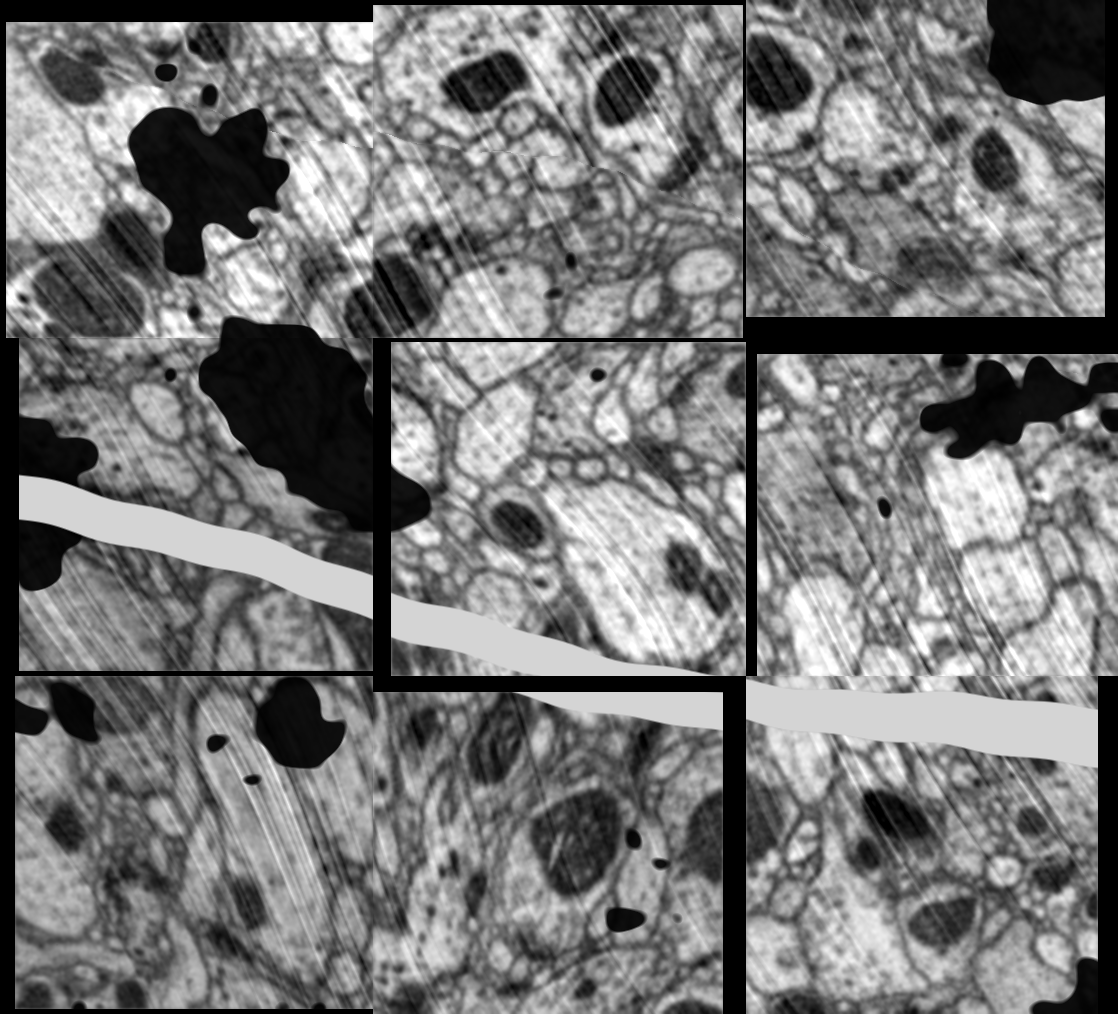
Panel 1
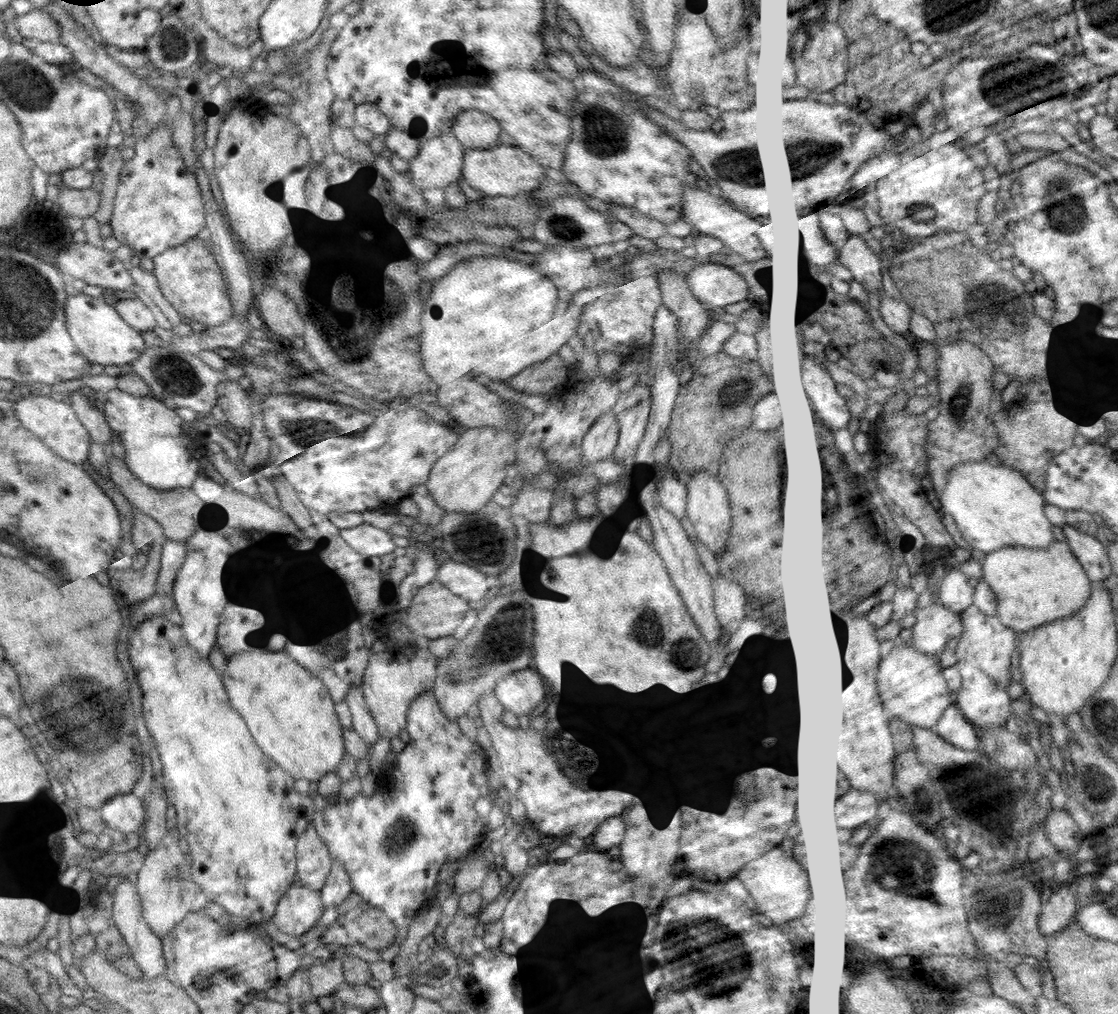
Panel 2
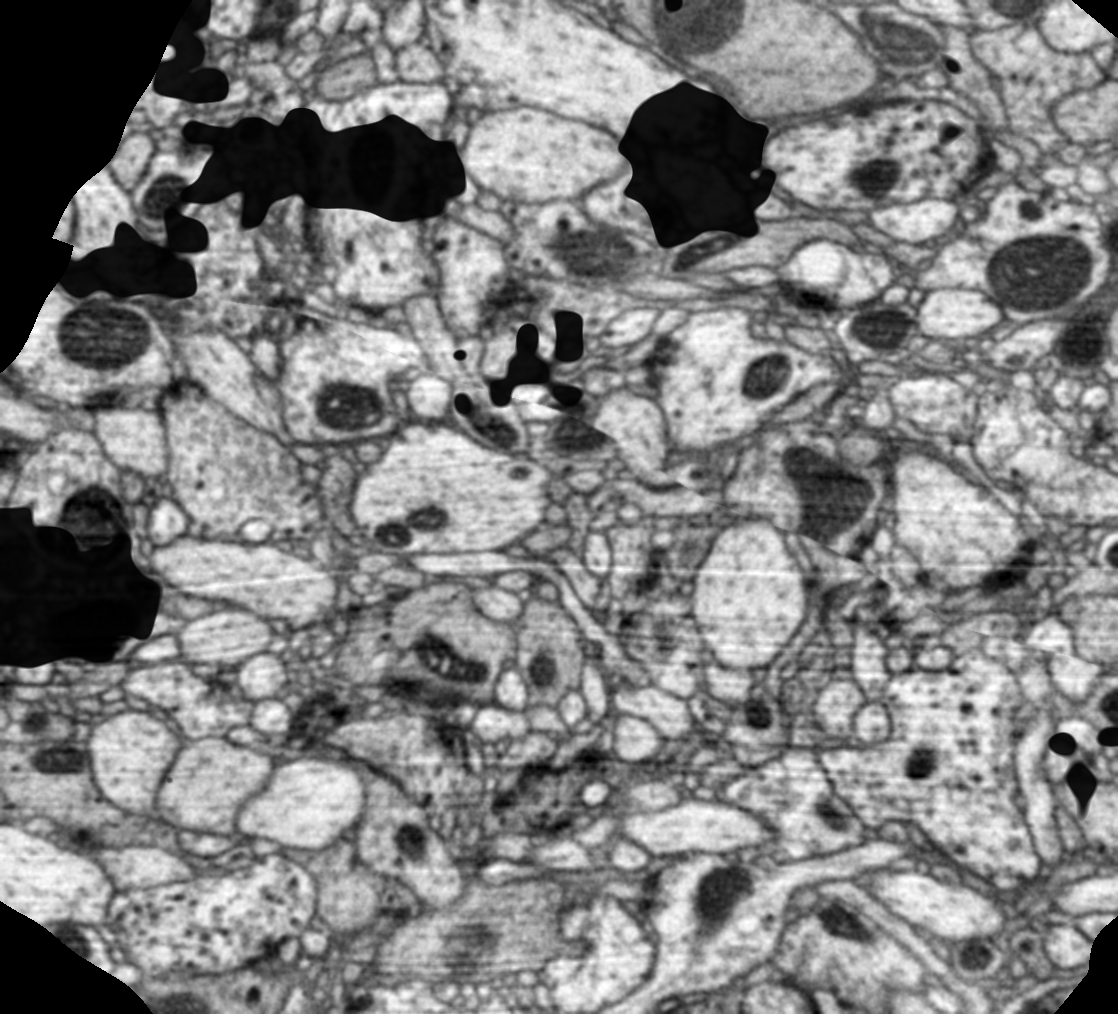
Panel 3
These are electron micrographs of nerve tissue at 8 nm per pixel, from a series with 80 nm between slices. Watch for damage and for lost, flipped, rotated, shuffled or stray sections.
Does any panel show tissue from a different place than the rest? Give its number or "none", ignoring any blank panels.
none

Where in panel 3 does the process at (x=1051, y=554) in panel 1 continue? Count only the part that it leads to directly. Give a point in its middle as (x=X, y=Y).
(x=205, y=845)

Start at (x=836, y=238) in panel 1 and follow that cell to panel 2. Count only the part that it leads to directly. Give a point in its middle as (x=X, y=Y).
(x=896, y=314)

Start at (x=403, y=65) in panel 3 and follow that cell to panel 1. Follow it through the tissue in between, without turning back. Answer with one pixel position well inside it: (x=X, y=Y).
(x=351, y=916)

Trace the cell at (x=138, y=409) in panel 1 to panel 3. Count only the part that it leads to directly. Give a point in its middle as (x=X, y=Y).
(x=928, y=218)

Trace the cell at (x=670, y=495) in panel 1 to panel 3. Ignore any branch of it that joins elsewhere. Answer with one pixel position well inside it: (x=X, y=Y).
(x=539, y=542)

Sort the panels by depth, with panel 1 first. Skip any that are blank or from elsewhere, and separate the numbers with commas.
1, 2, 3

